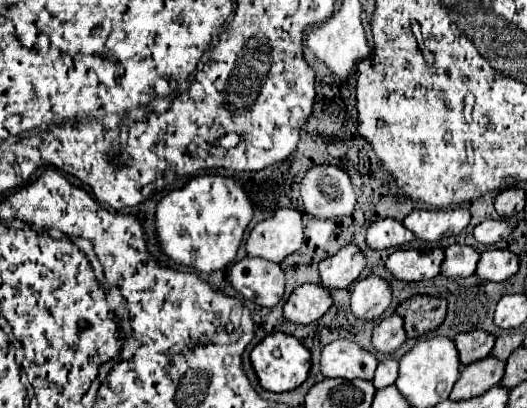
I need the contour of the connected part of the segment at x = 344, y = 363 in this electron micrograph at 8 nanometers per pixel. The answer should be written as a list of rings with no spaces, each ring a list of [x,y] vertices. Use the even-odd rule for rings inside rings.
[[[341,339],[329,343],[321,353],[321,373],[341,379],[373,379],[377,357],[357,343]]]

